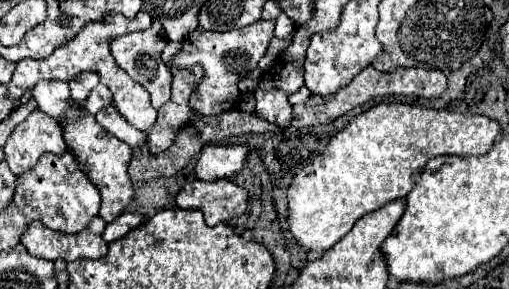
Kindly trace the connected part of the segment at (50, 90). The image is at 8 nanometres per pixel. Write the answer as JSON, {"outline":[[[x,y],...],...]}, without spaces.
{"outline":[[[40,81],[32,89],[32,93],[34,93],[34,99],[36,99],[40,111],[48,113],[56,121],[64,119],[64,111],[74,107],[70,103],[68,83],[64,83],[64,81]]]}

